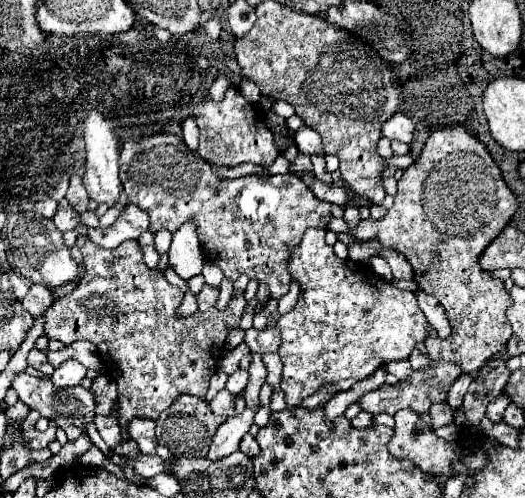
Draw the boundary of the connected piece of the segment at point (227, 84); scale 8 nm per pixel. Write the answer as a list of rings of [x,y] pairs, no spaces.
[[[220,75],[214,83],[212,83],[212,87],[210,87],[210,99],[212,101],[222,101],[224,99],[224,95],[226,95],[226,91],[230,89],[230,87],[234,87],[236,83],[232,81],[232,77],[228,77],[228,75]]]

